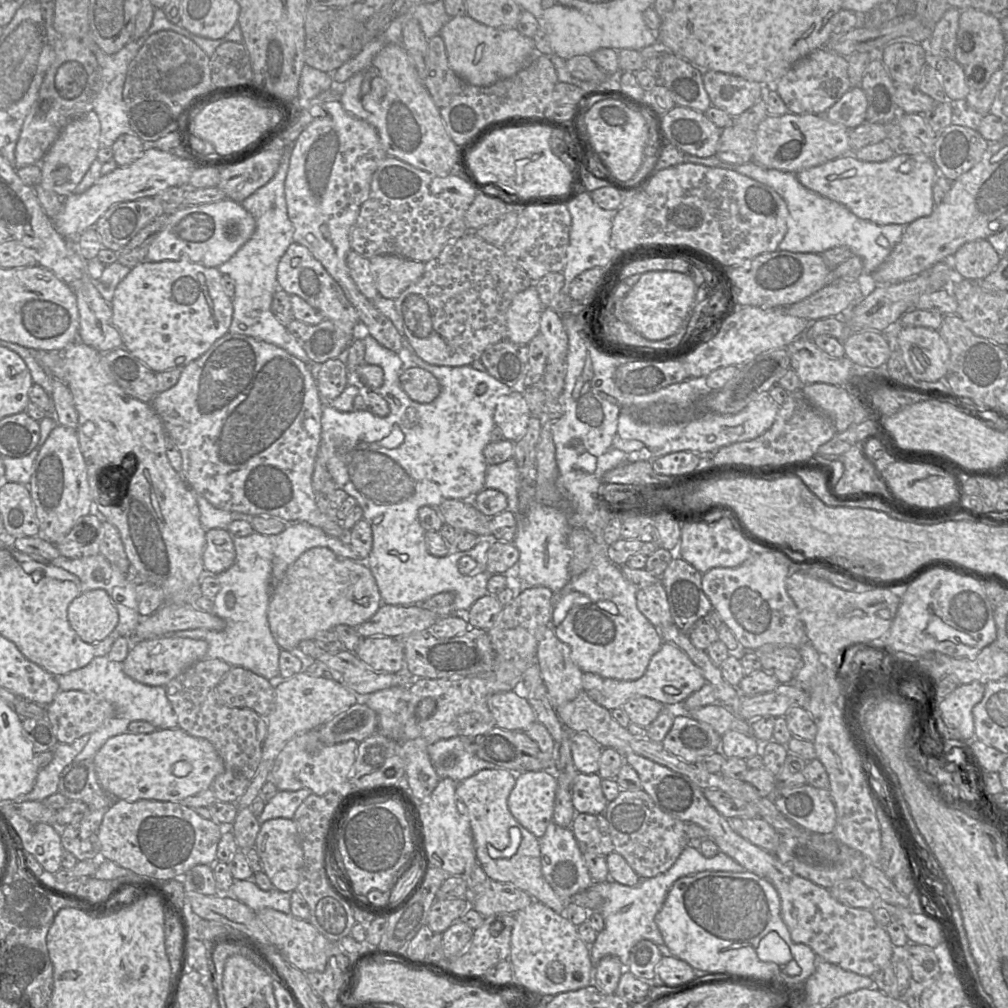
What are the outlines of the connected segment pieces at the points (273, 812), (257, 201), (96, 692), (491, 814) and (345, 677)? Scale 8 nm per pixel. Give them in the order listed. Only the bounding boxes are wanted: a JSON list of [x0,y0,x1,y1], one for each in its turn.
[[258,788,312,824],[217,146,313,368],[56,656,178,762],[456,769,566,915],[317,648,414,698]]

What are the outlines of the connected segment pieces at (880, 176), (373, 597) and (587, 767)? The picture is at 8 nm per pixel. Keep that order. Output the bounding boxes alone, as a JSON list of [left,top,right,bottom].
[[796,154,938,225],[268,547,382,651],[571,733,602,774]]

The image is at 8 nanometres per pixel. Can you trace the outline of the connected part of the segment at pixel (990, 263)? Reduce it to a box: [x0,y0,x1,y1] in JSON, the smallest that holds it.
[950,239,1000,281]

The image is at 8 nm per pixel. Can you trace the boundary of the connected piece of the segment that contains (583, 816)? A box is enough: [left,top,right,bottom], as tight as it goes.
[571,813,614,856]

